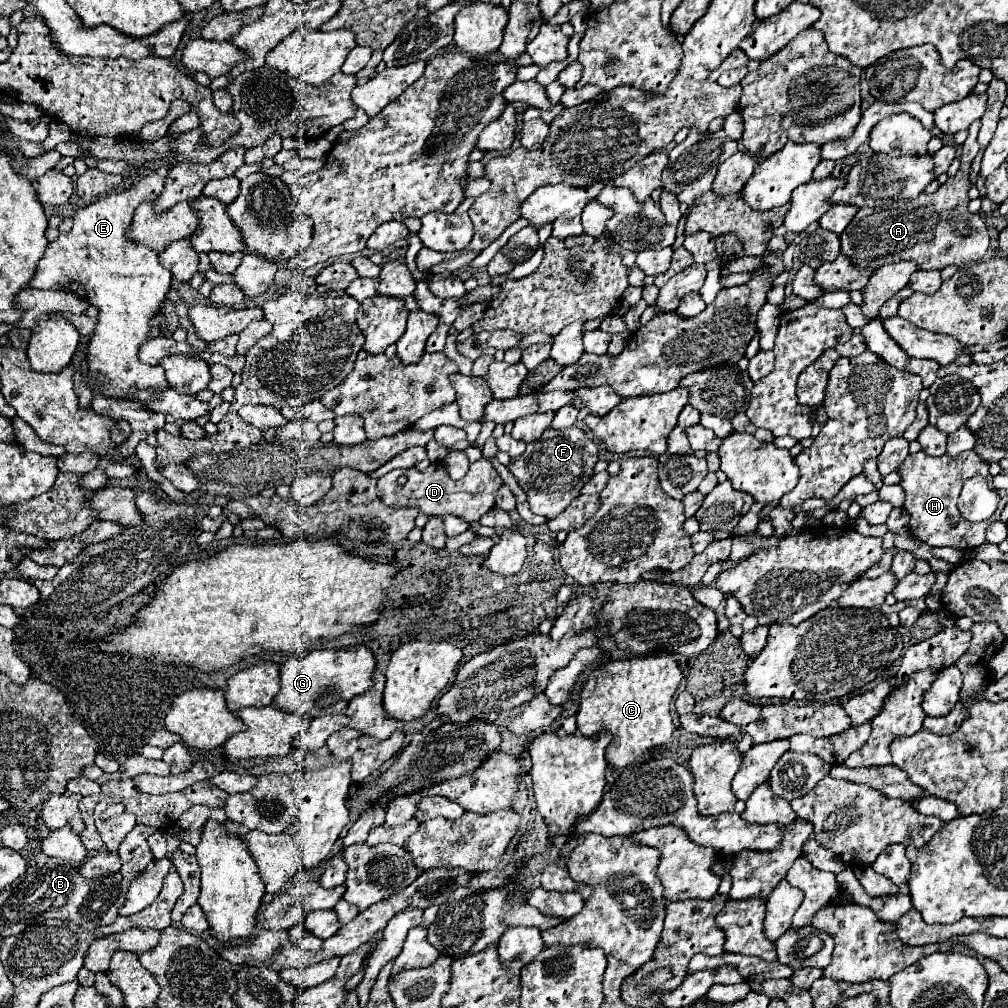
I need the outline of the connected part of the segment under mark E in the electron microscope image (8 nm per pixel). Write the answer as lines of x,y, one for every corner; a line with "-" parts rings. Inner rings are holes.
166,166
154,168
130,190
98,198
86,208
78,208
72,232
62,234
48,244
46,254
40,258
36,274
28,284
30,288
42,290
76,292
100,308
98,324
88,346
88,368
92,370
90,374
100,372
110,380
108,386
100,388
106,396
134,398
132,386
140,390
168,386
160,366
148,366
138,360
138,348
148,340
150,320
170,290
172,274
158,262
156,252
126,240
126,230
132,224
138,204
156,200
162,194
168,176
166,170

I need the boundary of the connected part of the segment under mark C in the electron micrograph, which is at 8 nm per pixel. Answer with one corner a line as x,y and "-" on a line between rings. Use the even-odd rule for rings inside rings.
644,656
598,666
588,676
580,694
578,732
592,736
608,728
614,740
606,748
606,760
612,768
626,768
650,748
662,746
672,738
670,704
680,680
682,670
672,656

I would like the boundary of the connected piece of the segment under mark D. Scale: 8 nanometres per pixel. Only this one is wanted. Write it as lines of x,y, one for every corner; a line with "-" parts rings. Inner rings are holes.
480,458
478,462
474,462
470,466
468,474
462,480
456,480
456,482
448,476
444,466
438,464
438,462
430,464
424,472
420,472
416,468
392,470
378,480
378,496
388,506
396,506
396,508
416,506
426,516
454,514
454,516
464,518
466,522
476,522
476,520
480,520
482,514
486,514
490,508
494,508
494,504
496,504
494,496
496,496
496,490
500,486
502,486
502,478
498,476
496,468
486,458
-
400,476
406,476
404,486
398,484

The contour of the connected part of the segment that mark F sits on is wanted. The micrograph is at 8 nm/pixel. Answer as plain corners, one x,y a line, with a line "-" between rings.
550,426
540,440
526,446
522,456
510,458
508,470
516,476
520,488
528,494
530,510
544,518
554,518
566,510
574,498
578,498
582,488
594,476
594,466
600,460
598,450
598,442
578,426
572,426
566,432
554,432

